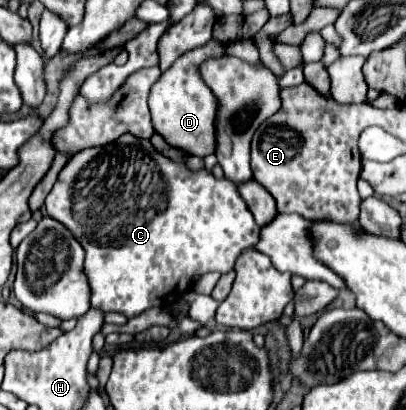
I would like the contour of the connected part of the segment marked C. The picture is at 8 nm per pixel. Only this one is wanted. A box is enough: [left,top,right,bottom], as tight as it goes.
[44,137,260,319]

